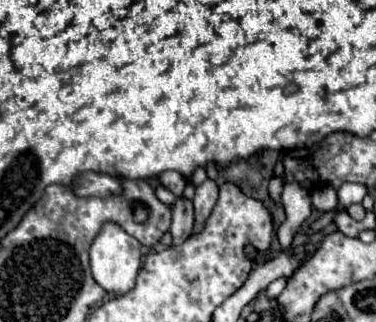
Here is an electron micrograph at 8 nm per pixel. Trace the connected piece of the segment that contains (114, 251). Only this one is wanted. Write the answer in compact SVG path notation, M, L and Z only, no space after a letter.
M107 222L91 246L91 274L95 282L105 292L123 296L135 286L139 268L141 268L141 244L133 236L125 234L125 230L121 230L117 224Z

